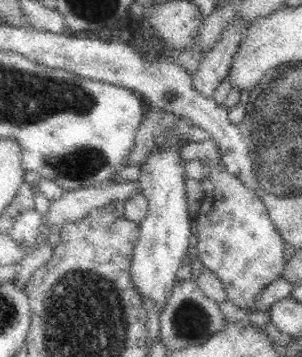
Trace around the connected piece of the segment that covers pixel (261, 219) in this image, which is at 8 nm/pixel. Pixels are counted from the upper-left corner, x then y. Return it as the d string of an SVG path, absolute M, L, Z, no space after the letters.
M207 138L201 144L189 142L183 152L183 164L206 162L208 178L213 184L210 193L213 207L208 213L207 224L198 224L196 257L204 267L213 271L225 284L227 300L250 310L250 304L261 290L281 278L284 270L284 244L270 219L265 203L247 188L234 174L227 171L217 145Z

